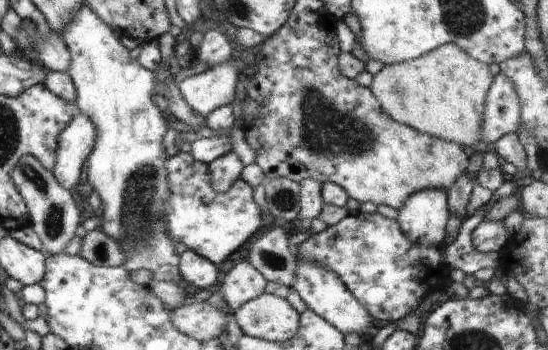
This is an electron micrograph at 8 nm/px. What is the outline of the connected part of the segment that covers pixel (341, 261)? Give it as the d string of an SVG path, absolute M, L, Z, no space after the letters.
M378 212L348 214L337 224L327 226L323 231L312 234L305 242L297 246L297 257L304 262L313 262L338 275L348 291L363 305L376 324L398 321L411 313L436 290L442 283L451 281L452 269L445 262L444 245L420 246L412 243L399 228L397 220L391 220Z

